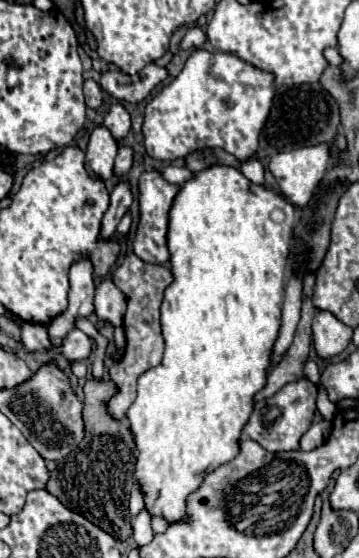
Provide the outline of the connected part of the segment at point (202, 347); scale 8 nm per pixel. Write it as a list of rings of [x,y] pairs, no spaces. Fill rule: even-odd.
[[[220,164],[194,172],[172,202],[166,240],[174,282],[166,288],[160,306],[164,356],[156,368],[138,378],[138,396],[128,408],[128,422],[140,452],[134,476],[142,482],[146,508],[152,516],[162,516],[168,522],[180,520],[188,494],[202,484],[208,472],[240,452],[238,440],[252,414],[252,398],[266,384],[272,344],[280,330],[290,242],[296,224],[294,212],[282,194],[250,182],[238,168]],[[274,210],[284,212],[282,222],[274,222]]]

